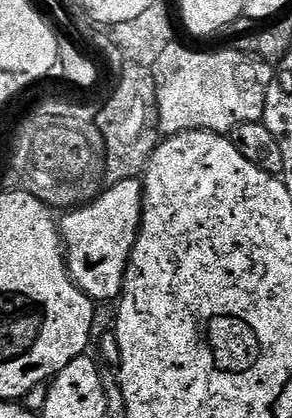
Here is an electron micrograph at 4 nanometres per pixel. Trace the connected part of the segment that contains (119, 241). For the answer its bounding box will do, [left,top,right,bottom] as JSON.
[61,179,143,300]

